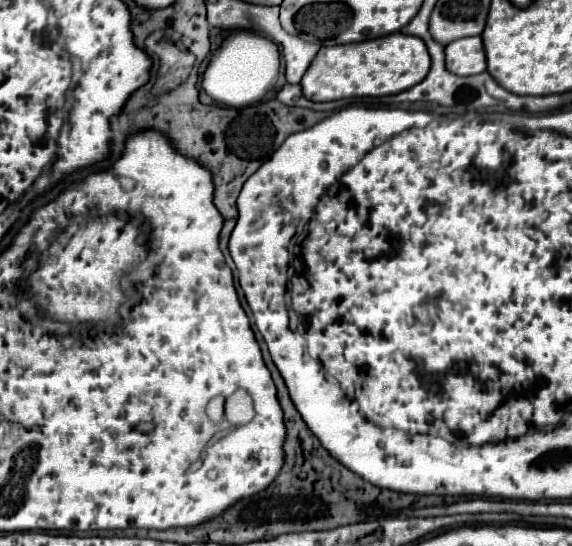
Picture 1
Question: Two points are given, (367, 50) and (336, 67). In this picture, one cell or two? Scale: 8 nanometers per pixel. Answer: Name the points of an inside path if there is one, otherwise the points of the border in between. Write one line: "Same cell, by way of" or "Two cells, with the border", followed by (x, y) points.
Same cell, by way of (354, 53)

